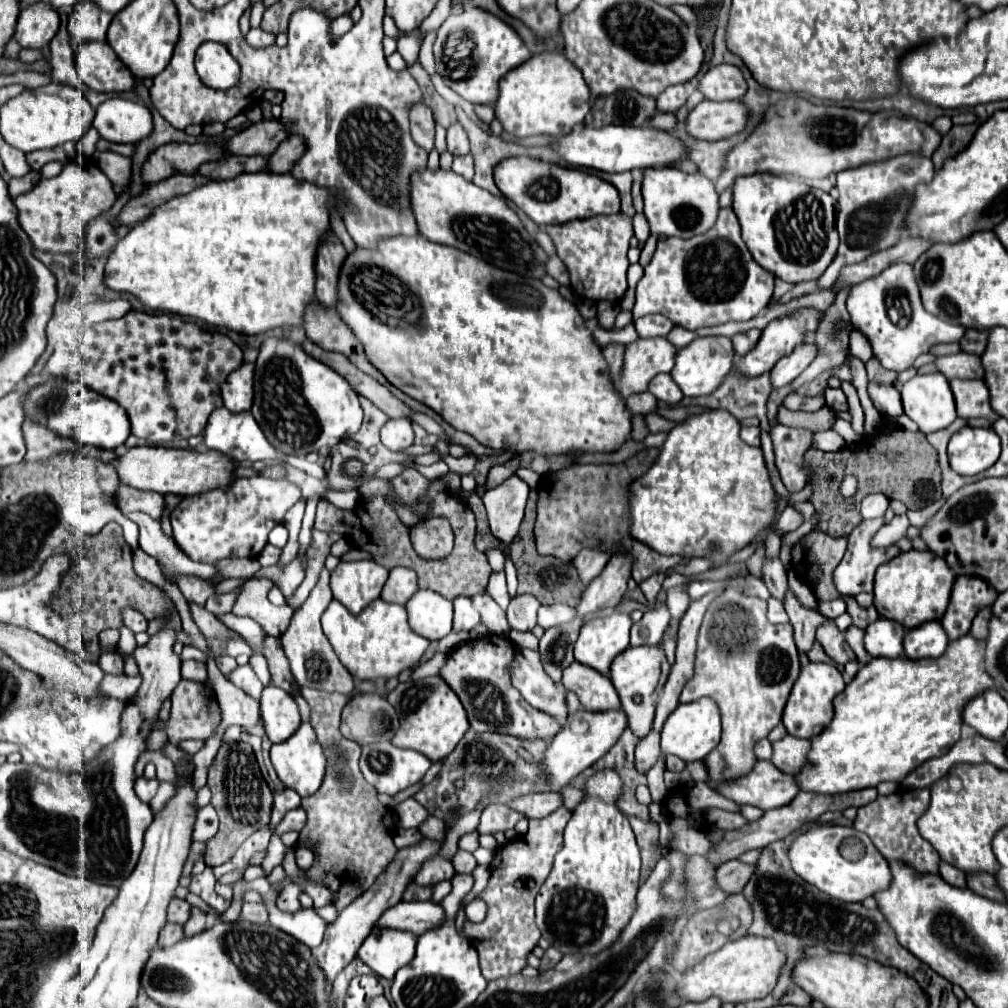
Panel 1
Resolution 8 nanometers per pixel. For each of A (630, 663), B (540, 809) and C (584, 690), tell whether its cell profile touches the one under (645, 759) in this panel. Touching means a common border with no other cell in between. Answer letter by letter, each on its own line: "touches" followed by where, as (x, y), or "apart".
A: touches (646, 735)
B: apart
C: apart

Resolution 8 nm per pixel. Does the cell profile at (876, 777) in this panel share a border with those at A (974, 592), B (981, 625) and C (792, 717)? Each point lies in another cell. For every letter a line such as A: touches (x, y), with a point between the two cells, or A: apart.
A: touches (959, 637)
B: touches (976, 637)
C: touches (833, 712)

